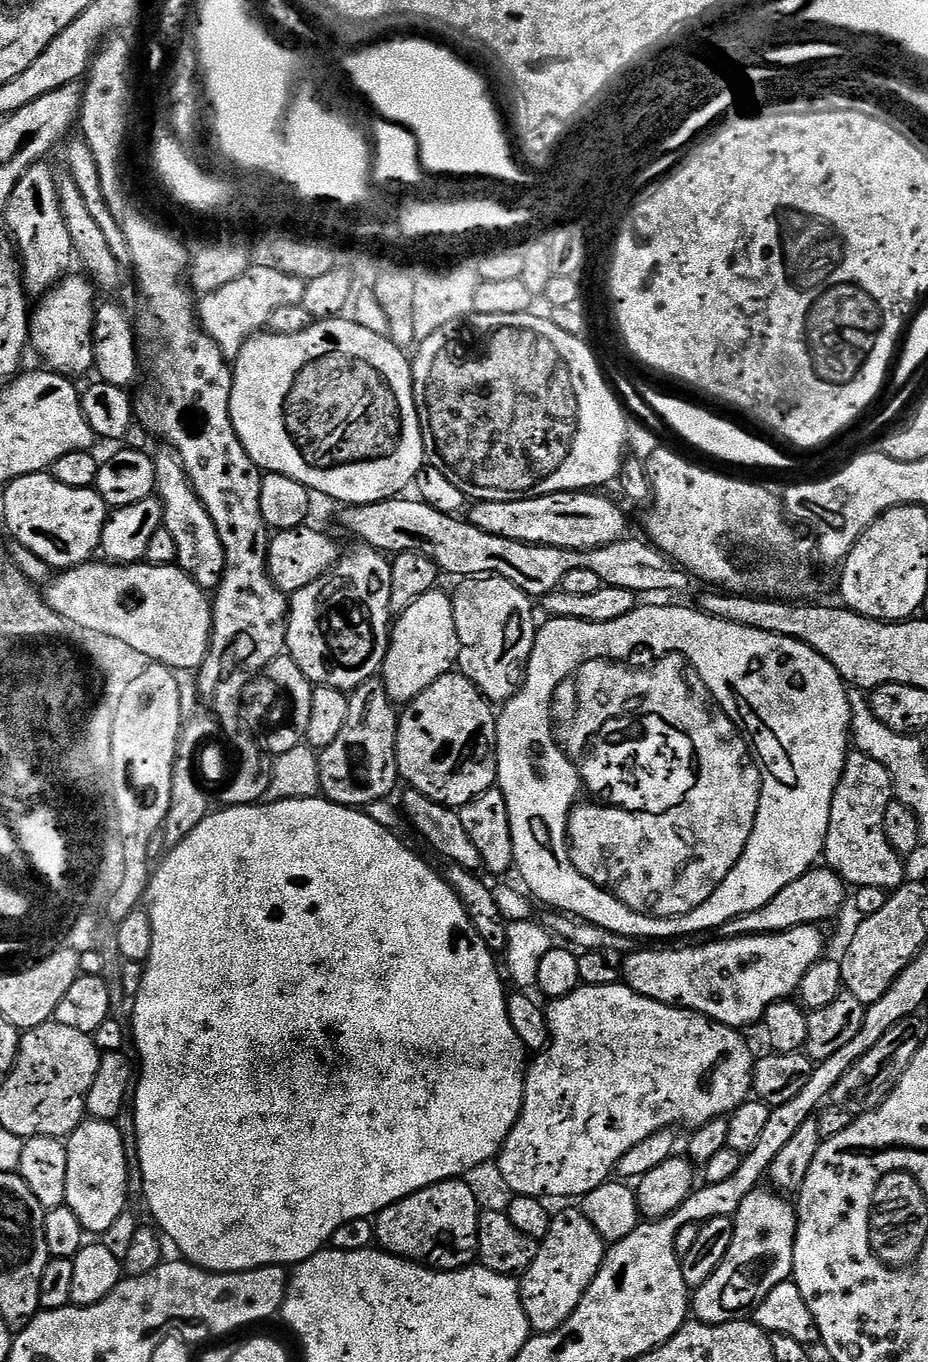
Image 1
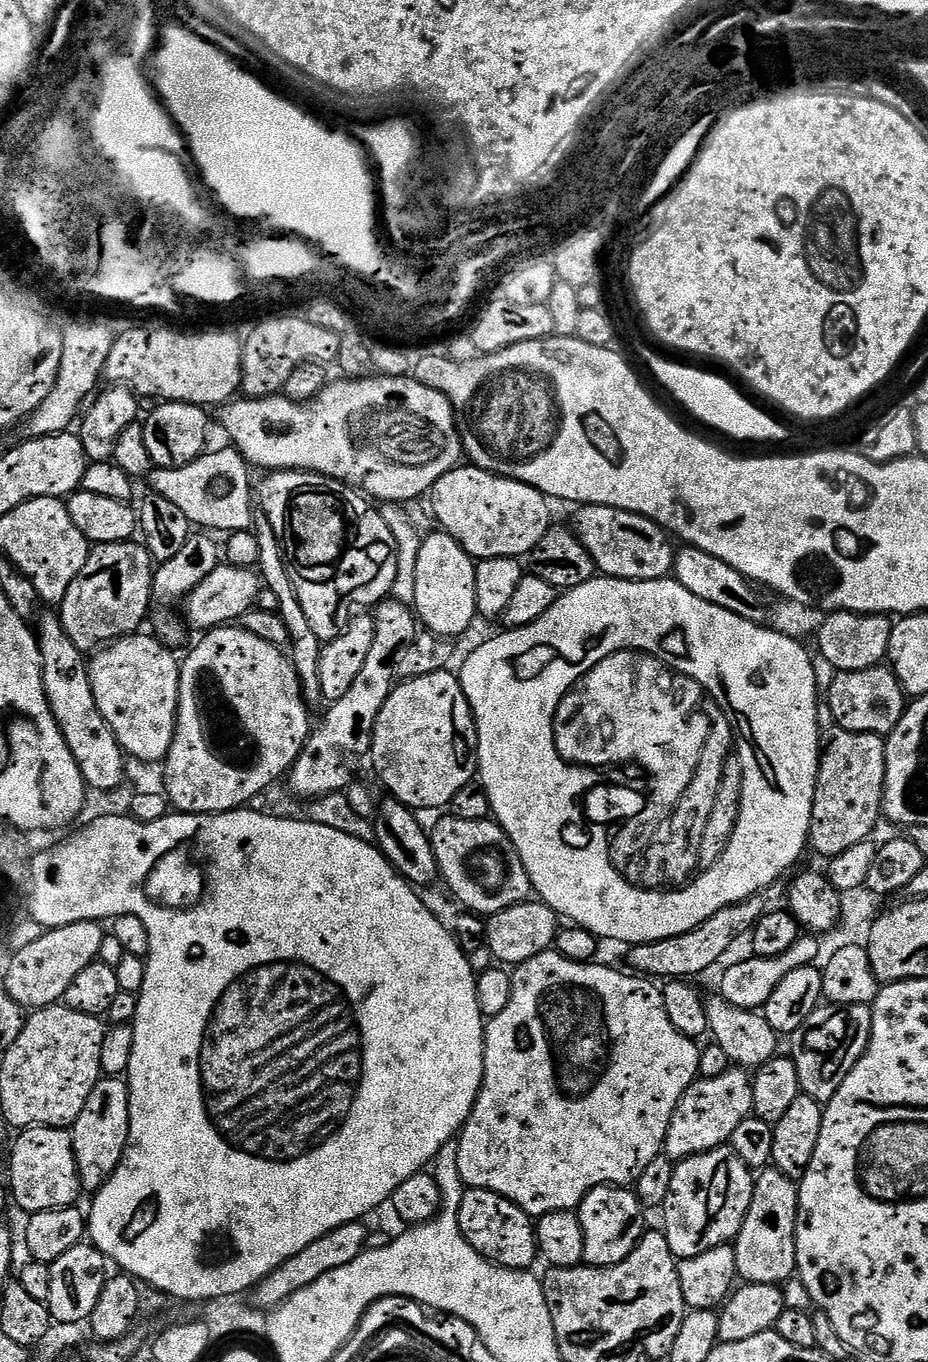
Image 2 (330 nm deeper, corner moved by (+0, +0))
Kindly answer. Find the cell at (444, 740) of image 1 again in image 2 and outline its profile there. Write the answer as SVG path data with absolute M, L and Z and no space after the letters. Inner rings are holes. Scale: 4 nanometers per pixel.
M445 670L405 679L393 687L390 698L386 698L378 714L378 722L374 726L371 760L381 782L392 791L389 793L413 810L447 809L454 794L458 794L462 786L477 779L476 719L472 716L468 699L460 685L460 677L455 671Z

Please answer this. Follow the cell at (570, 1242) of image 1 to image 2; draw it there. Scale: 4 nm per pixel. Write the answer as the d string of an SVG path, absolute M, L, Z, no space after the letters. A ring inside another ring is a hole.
M604 1184L601 1188L592 1188L584 1195L578 1215L584 1235L584 1264L594 1268L608 1268L622 1262L636 1249L646 1231L645 1209L628 1186Z

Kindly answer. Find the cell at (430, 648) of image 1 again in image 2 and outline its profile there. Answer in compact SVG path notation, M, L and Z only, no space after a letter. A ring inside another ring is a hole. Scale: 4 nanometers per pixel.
M435 530L424 541L419 541L420 549L416 552L416 585L412 588L412 596L416 599L414 611L419 623L423 625L429 633L436 637L455 638L460 636L475 620L478 620L476 611L476 565L466 550L462 550L460 543L443 530Z

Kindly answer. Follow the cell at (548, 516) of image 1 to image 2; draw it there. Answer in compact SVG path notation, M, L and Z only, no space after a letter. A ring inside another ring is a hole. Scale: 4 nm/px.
M586 504L577 507L575 512L576 536L582 546L586 546L590 558L594 558L597 569L603 575L619 580L662 580L673 571L673 541L669 533L654 521L601 504Z

